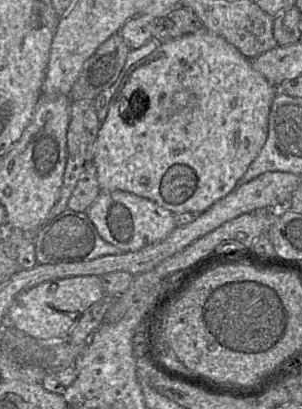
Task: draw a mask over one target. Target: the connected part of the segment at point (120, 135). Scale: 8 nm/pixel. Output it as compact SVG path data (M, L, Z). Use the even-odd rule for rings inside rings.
M202 27L195 33L160 44L151 54L133 64L127 72L121 71L120 76L123 76L122 81L110 101L108 114L101 123L95 142L93 164L96 166L101 192L125 191L147 198L173 214L190 212L198 215L239 185L239 180L259 155L267 140L269 112L278 90L252 67L250 58L244 56L225 38ZM125 109L129 115L123 120L122 113Z

